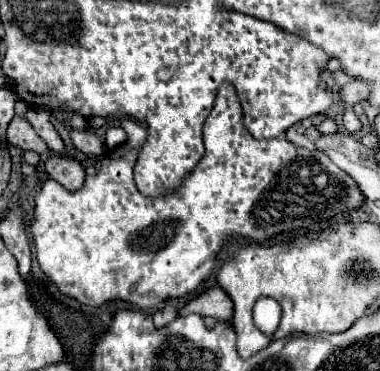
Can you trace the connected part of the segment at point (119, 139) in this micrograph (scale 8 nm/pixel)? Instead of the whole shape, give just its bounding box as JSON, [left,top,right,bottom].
[105,126,127,148]

